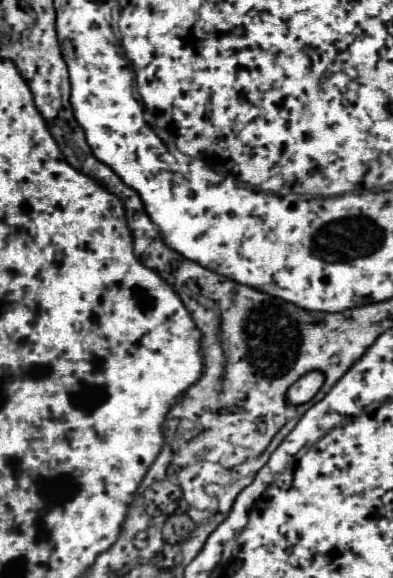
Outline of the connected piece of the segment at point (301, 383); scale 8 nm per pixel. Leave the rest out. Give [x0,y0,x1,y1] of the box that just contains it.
[287,370,325,404]

